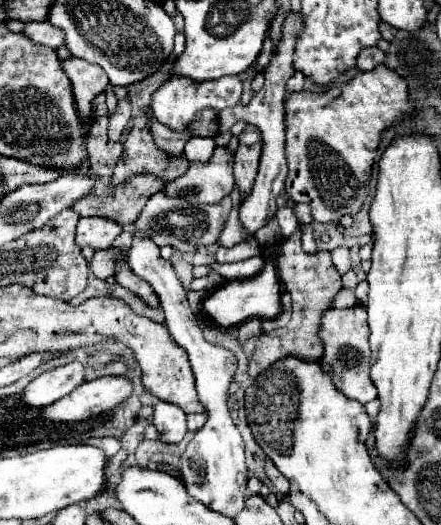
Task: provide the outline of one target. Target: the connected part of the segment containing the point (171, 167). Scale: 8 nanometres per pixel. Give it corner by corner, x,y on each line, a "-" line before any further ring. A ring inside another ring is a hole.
143,109
133,119
133,127
127,135
127,141
123,143
123,155
117,161
112,175
114,185
129,181
135,175
154,175
171,181
175,177
181,177
189,165
185,155
169,159
167,153
153,143
147,131
147,113
151,111

